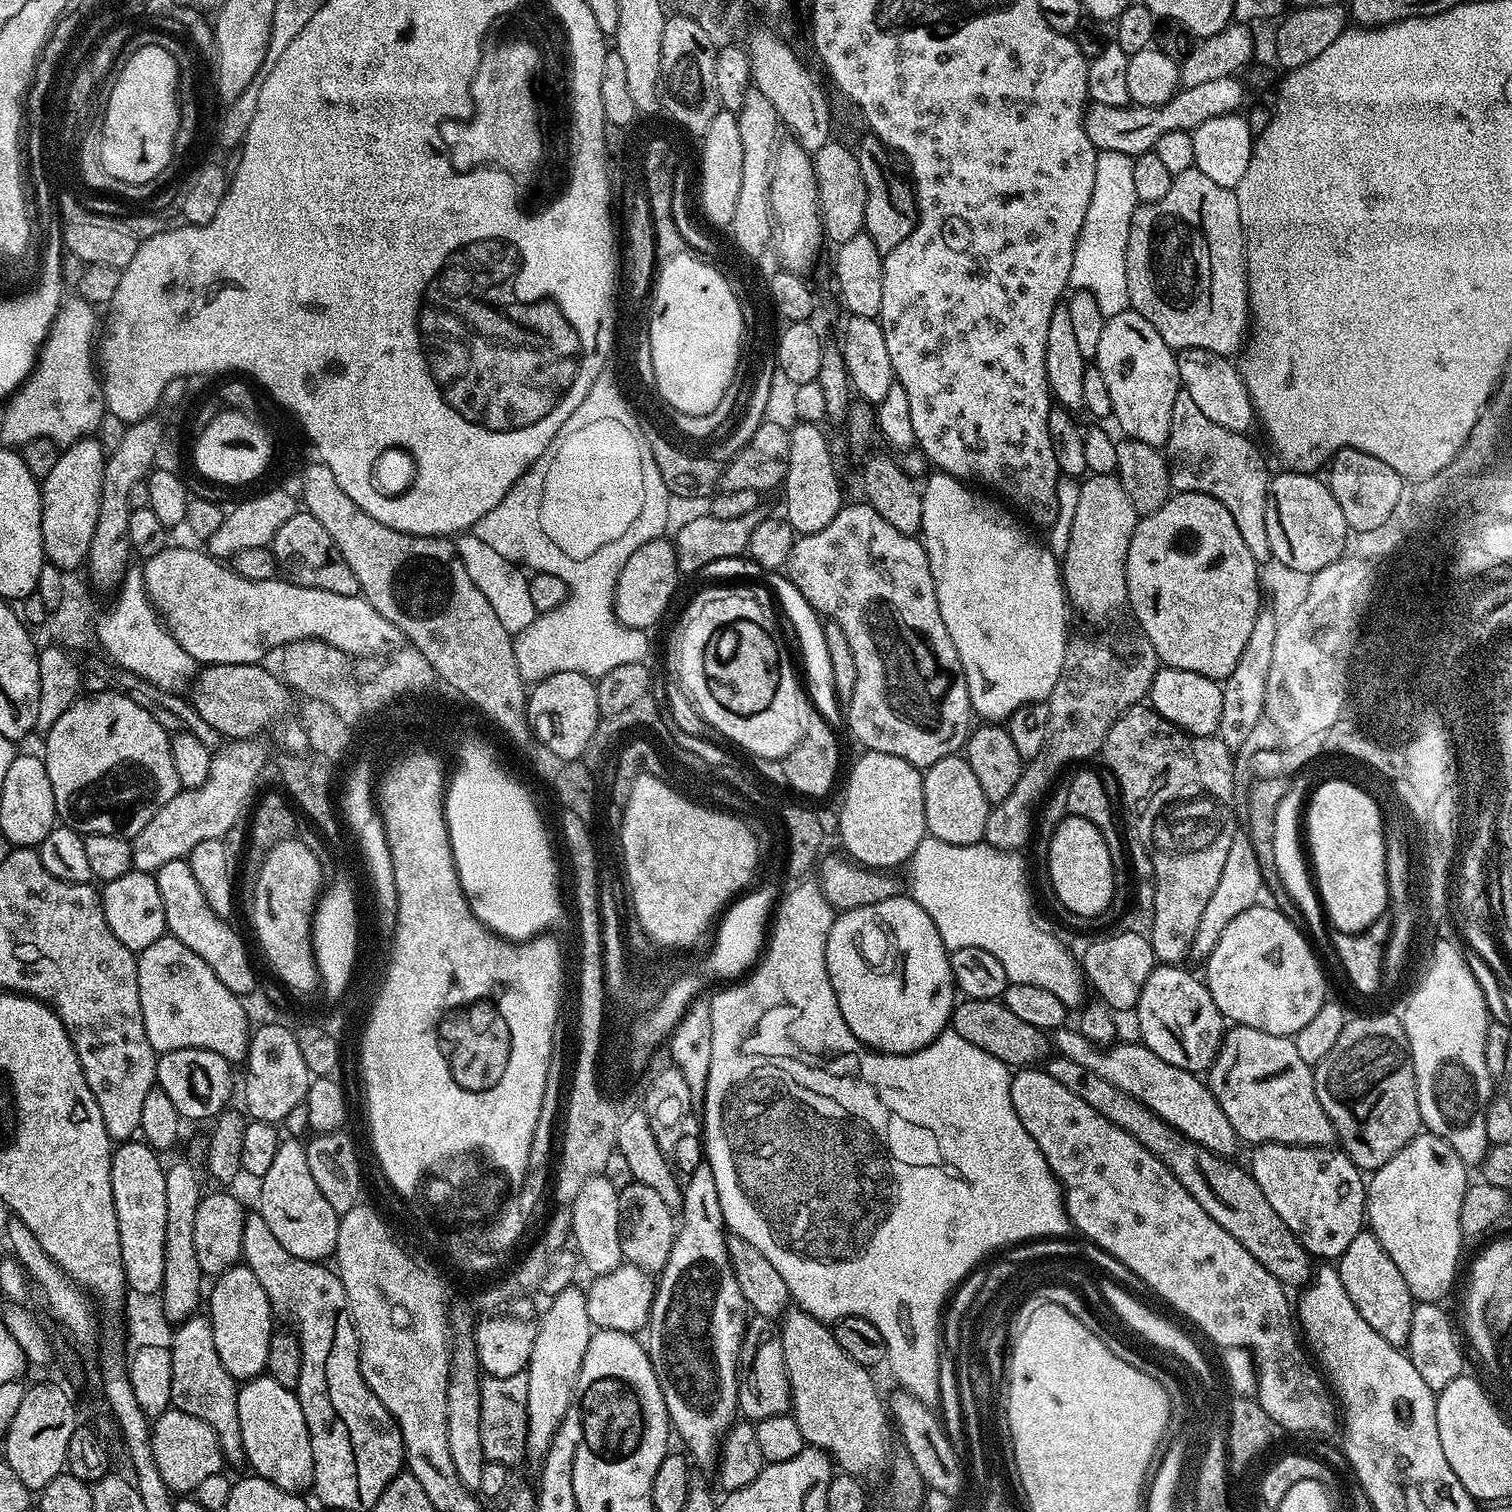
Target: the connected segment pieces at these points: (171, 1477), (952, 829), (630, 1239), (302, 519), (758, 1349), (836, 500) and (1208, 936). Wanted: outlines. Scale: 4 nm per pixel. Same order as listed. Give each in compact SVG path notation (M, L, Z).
M169 1407L160 1417L151 1421L152 1449L154 1462L158 1462L158 1474L162 1474L162 1482L176 1494L195 1493L198 1482L210 1478L210 1474L224 1472L226 1461L222 1454L222 1446L218 1442L218 1434L206 1426L194 1414L186 1414L182 1410Z
M963 755L947 756L923 773L924 777L924 817L926 818L927 835L938 838L954 846L970 846L983 841L986 830L986 818L990 807L986 794L982 794L982 786L978 786L978 778L974 770L970 770L970 762Z
M632 1184L619 1191L620 1196L620 1245L622 1254L627 1263L638 1266L642 1271L649 1274L659 1274L666 1266L670 1258L670 1250L676 1241L676 1229L678 1227L677 1217L674 1215L674 1209L666 1206L662 1198L658 1195L658 1190L653 1190L651 1186L645 1184Z
M297 510L290 522L282 522L282 530L274 534L270 545L277 569L283 579L298 586L310 586L314 590L331 590L334 594L359 596L358 578L354 578L354 570L346 566L346 558L334 546L330 534L322 530L322 522L303 510Z
M753 1315L747 1325L747 1335L742 1345L743 1367L740 1368L740 1389L736 1406L739 1415L748 1422L785 1415L792 1407L792 1391L784 1365L782 1342L775 1331L768 1332L768 1324L765 1317Z
M796 422L792 424L790 438L790 462L788 473L782 485L784 492L784 512L788 525L797 534L817 532L822 526L830 526L830 522L842 507L840 500L840 480L836 477L834 455L830 447L829 437L824 437L820 424Z
M1238 830L1230 842L1230 851L1226 854L1226 863L1222 866L1222 878L1218 878L1218 886L1214 886L1214 894L1210 894L1210 902L1206 902L1206 910L1202 910L1202 918L1198 918L1198 930L1192 935L1190 956L1200 962L1207 961L1208 955L1218 946L1218 938L1222 938L1222 930L1238 914L1257 903L1262 896L1264 879L1258 866L1258 854L1254 854L1254 846L1250 842L1247 831Z

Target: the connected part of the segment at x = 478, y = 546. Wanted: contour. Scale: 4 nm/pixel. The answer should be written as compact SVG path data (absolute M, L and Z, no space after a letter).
M474 534L457 535L454 543L456 553L466 566L466 574L470 574L474 586L478 586L478 590L486 596L486 602L490 602L494 614L498 616L498 622L502 622L502 626L509 634L524 632L535 620L538 620L534 601L530 598L528 576L517 565L502 558L502 554L497 554L491 546L486 546L486 542L482 542L482 538Z

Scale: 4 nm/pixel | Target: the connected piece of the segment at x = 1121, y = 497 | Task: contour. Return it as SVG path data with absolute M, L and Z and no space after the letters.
M1089 475L1081 483L1074 526L1070 526L1070 544L1062 558L1064 591L1075 615L1077 612L1082 619L1096 624L1127 605L1126 554L1137 519L1119 476Z

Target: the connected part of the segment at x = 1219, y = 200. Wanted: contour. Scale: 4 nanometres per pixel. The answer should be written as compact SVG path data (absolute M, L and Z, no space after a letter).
M1194 166L1190 170L1182 170L1182 174L1173 176L1169 192L1159 202L1140 204L1134 210L1134 218L1130 222L1130 238L1126 246L1126 282L1130 308L1142 318L1146 318L1151 326L1158 330L1158 334L1162 336L1162 342L1166 342L1174 350L1201 348L1225 357L1235 357L1241 351L1246 340L1246 333L1250 328L1248 281L1244 270L1244 231L1238 214L1238 198L1235 191L1226 186L1218 186L1218 182L1206 178L1206 174L1202 174L1202 170Z

